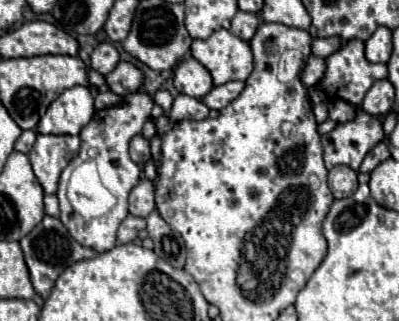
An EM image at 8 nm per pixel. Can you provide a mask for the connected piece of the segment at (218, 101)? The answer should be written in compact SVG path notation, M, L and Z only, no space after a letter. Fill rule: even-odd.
M227 81L225 85L213 87L211 93L207 93L201 101L209 107L209 109L223 109L227 103L231 103L241 91L243 91L243 81Z

